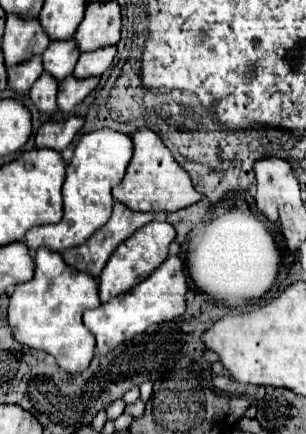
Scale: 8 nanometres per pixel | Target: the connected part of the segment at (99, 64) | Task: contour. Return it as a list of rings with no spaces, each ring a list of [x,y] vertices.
[[[105,47],[105,49],[91,51],[91,53],[81,53],[73,77],[75,79],[87,79],[87,77],[103,75],[111,67],[115,51],[117,51],[115,47]]]

